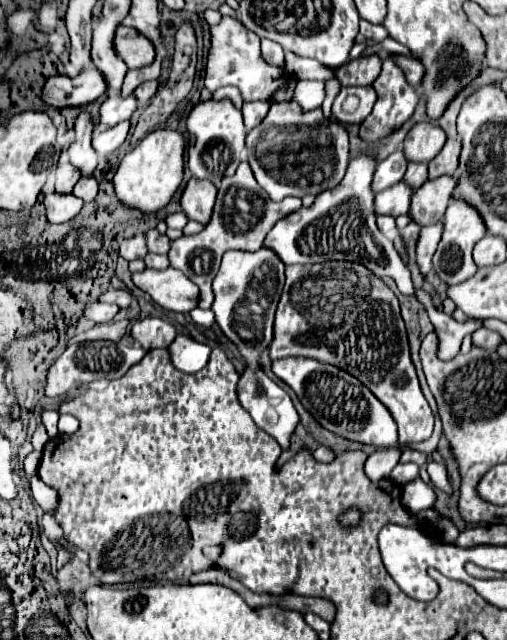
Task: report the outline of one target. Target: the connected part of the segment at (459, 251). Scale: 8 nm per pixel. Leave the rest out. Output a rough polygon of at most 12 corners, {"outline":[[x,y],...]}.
{"outline":[[452,200],[434,270],[448,284],[474,276],[472,248],[486,236],[480,212]]}

